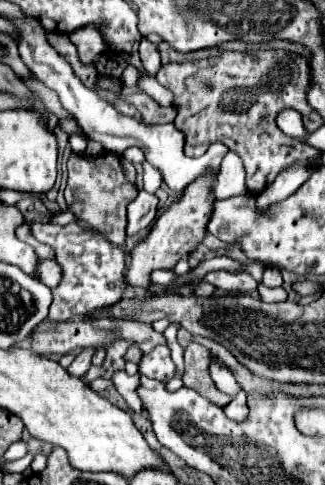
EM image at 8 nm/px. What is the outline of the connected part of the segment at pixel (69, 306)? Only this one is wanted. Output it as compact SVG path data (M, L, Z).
M71 222L67 226L59 224L31 224L33 236L57 252L57 262L63 268L63 282L53 290L53 304L49 310L51 320L71 320L71 318L91 318L93 312L107 306L115 306L123 300L121 286L127 286L123 252L115 244L107 242L99 232L87 228L83 222Z

